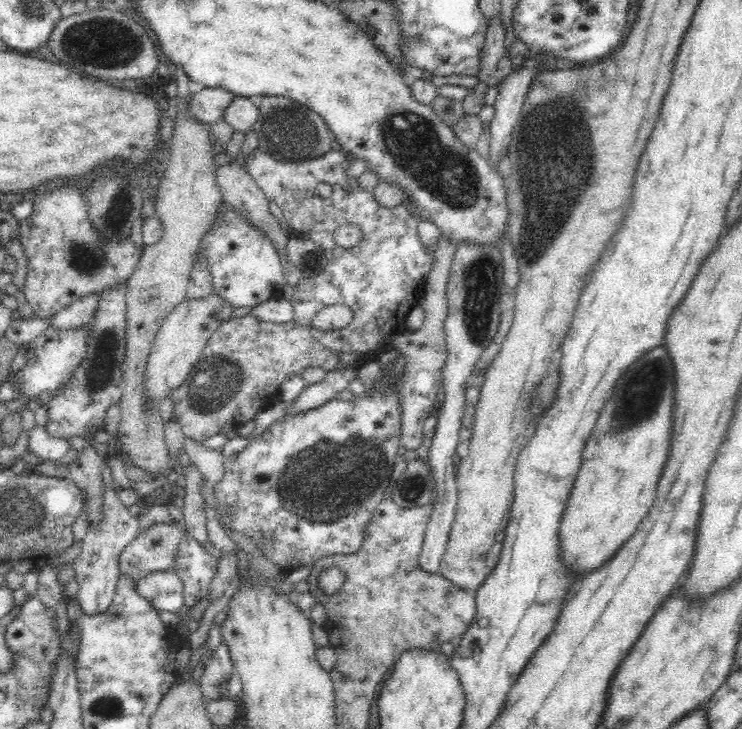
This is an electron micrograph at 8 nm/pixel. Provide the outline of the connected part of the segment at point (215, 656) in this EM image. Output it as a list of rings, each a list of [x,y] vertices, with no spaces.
[[[222,640],[220,646],[210,655],[210,662],[205,663],[205,669],[199,685],[202,697],[205,699],[218,699],[222,695],[222,682],[230,679],[232,673],[232,660],[228,646]]]

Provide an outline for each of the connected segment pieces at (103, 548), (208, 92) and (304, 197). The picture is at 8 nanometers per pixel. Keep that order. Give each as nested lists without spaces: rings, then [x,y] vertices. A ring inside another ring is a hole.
[[[111,485],[105,488],[102,497],[101,523],[88,525],[86,535],[81,542],[82,548],[79,555],[73,560],[74,569],[76,569],[75,579],[79,584],[76,598],[78,607],[84,614],[92,617],[100,617],[100,614],[109,610],[108,606],[112,604],[120,576],[118,557],[124,547],[136,538],[140,530],[138,519],[130,514],[129,507],[126,507],[118,498]]]
[[[204,87],[199,92],[191,93],[187,113],[198,120],[198,123],[214,125],[223,118],[224,111],[235,96],[236,94],[222,87]]]
[[[337,146],[318,158],[303,161],[277,159],[272,153],[264,152],[257,147],[247,159],[244,157],[243,160],[245,160],[244,168],[256,181],[265,197],[282,209],[284,218],[291,228],[291,236],[314,241],[316,245],[324,249],[327,258],[327,264],[322,272],[313,277],[303,277],[293,288],[294,294],[290,300],[293,306],[293,320],[301,326],[308,327],[320,345],[340,354],[356,354],[360,359],[362,355],[378,358],[380,353],[392,349],[395,338],[409,332],[408,328],[404,326],[404,316],[423,295],[423,288],[429,272],[433,269],[435,259],[432,249],[422,245],[422,241],[418,237],[416,228],[419,219],[412,215],[410,205],[403,204],[392,208],[380,205],[376,201],[373,191],[362,189],[358,179],[352,178],[346,173],[352,160]],[[324,182],[332,186],[332,193],[327,198],[316,194],[318,184]],[[348,184],[351,187],[346,193],[343,188]],[[342,224],[357,224],[361,228],[362,240],[356,246],[350,248],[336,246],[334,230],[340,228]],[[333,304],[348,306],[353,312],[352,323],[340,330],[329,332],[312,326],[316,313],[325,306]]]

